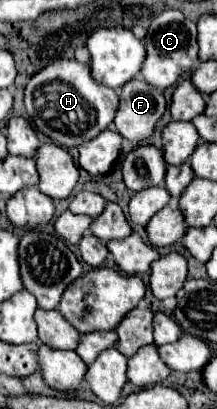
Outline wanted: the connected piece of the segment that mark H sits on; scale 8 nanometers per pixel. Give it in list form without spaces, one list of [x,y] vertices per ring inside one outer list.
[[[60,59],[38,71],[26,85],[26,111],[38,131],[48,135],[60,147],[78,147],[94,139],[114,119],[118,109],[116,89],[108,89],[92,81],[90,65],[76,59]]]

